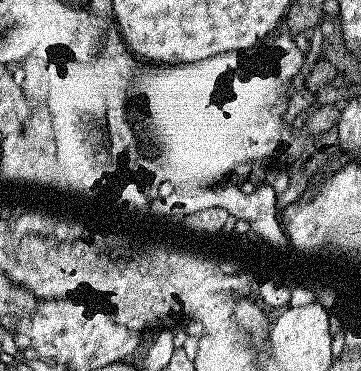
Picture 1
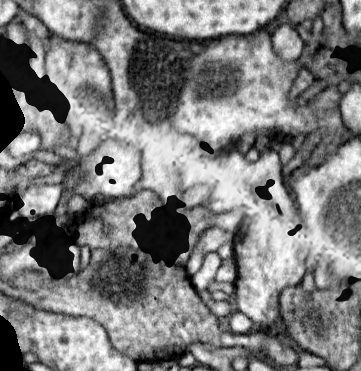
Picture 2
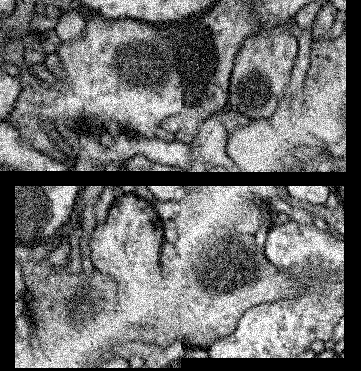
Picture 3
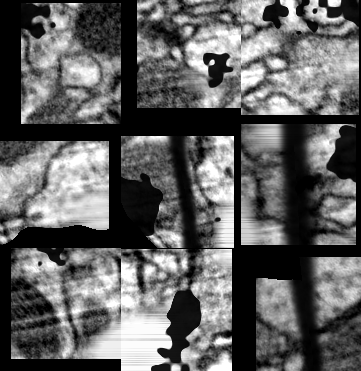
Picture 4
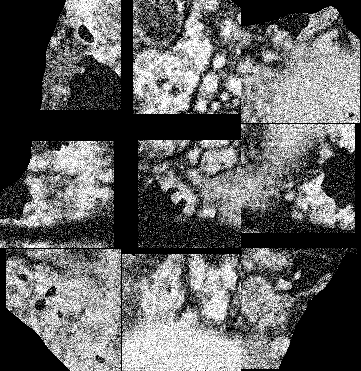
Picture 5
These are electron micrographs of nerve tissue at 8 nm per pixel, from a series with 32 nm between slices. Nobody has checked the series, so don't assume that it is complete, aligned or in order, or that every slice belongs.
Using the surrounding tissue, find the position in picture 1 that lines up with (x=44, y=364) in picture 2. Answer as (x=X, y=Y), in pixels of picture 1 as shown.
(x=43, y=362)

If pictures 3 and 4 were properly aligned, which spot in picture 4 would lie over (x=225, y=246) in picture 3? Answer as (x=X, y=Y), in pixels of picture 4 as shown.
(x=150, y=80)

